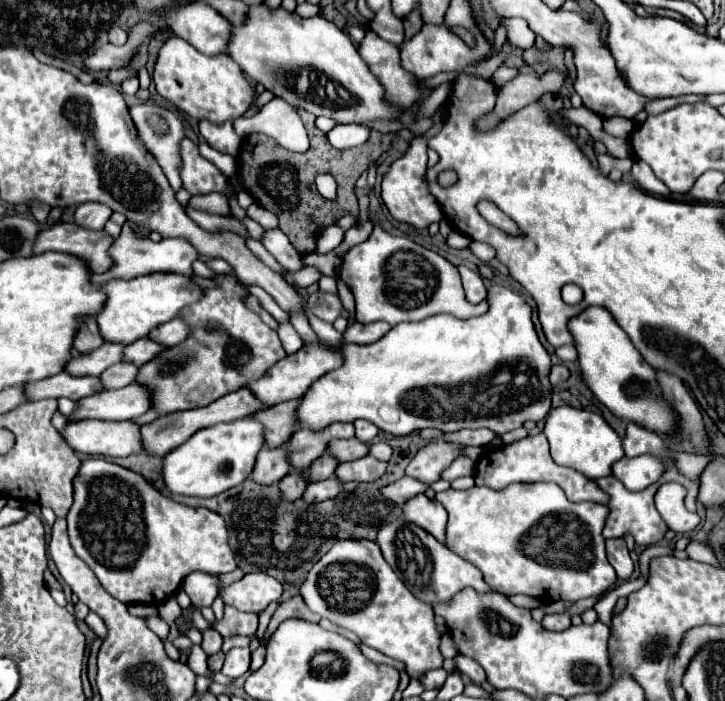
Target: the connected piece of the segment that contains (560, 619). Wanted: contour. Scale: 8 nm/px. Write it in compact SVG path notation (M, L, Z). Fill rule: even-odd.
M563 612L563 614L547 614L543 618L543 626L547 630L567 630L571 626L571 614Z

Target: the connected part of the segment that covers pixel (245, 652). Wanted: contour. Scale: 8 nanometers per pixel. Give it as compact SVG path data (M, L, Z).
M231 648L225 654L221 674L229 678L239 678L249 670L249 648Z

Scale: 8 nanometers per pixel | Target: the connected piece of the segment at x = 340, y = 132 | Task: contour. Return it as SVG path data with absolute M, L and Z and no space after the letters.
M347 124L347 126L335 126L331 132L327 132L327 138L333 148L345 150L353 146L361 146L369 138L369 128L367 126L357 126L357 124Z

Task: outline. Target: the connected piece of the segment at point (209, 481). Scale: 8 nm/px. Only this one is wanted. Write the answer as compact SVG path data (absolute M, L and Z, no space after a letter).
M253 418L221 422L203 430L197 430L187 442L171 450L163 458L163 482L169 492L183 496L211 498L243 482L253 466L257 452L263 448L263 426Z

